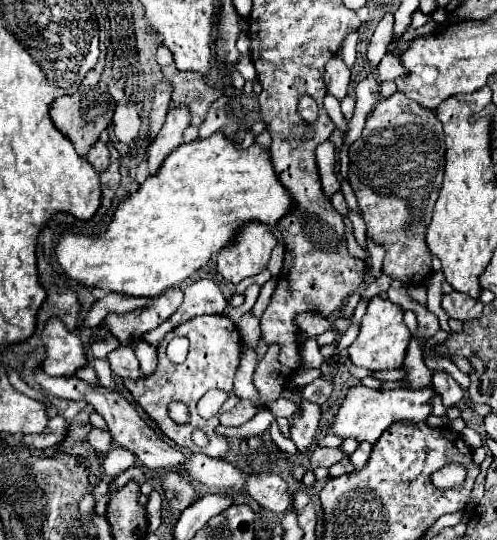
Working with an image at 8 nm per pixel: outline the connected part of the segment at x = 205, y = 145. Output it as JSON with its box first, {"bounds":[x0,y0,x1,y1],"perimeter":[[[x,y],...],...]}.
{"bounds":[56,133,292,297],"perimeter":[[[214,133],[208,139],[196,139],[174,149],[156,175],[150,175],[134,193],[120,199],[112,221],[102,233],[82,235],[64,231],[56,243],[56,259],[64,275],[84,287],[98,287],[132,297],[156,297],[204,267],[214,251],[234,239],[240,223],[262,221],[276,225],[278,219],[290,211],[290,205],[292,199],[274,175],[266,149],[258,145],[236,149],[222,133]]]}

